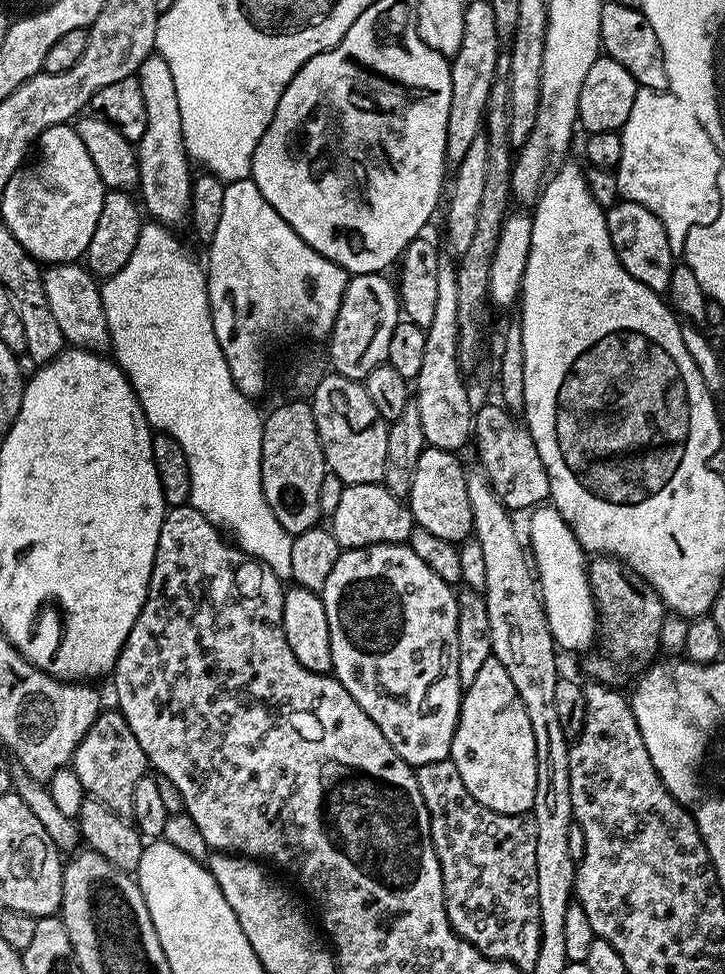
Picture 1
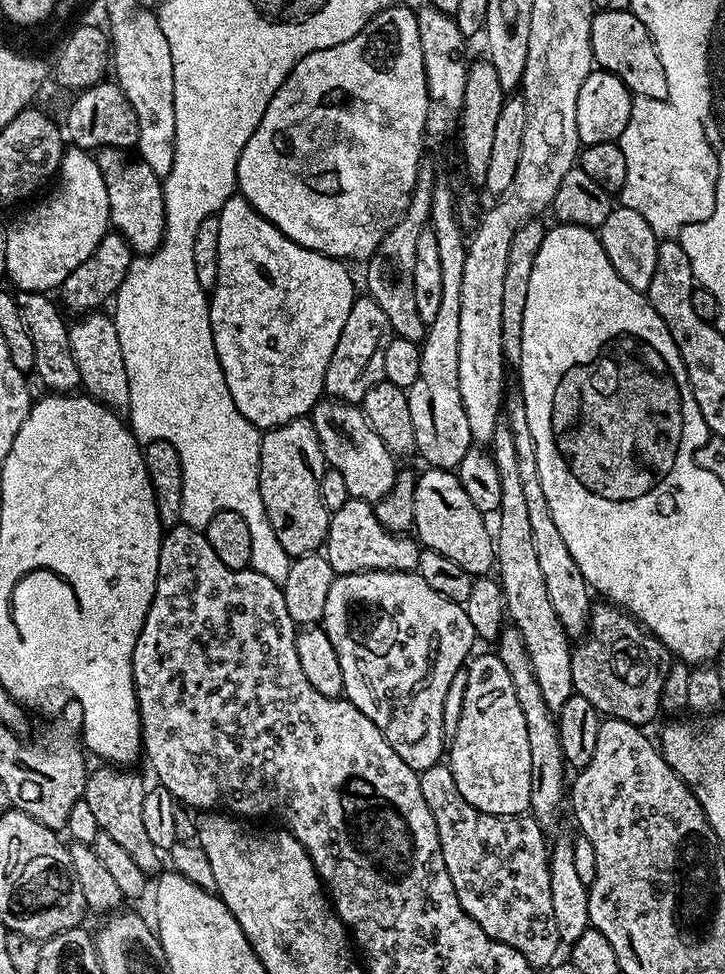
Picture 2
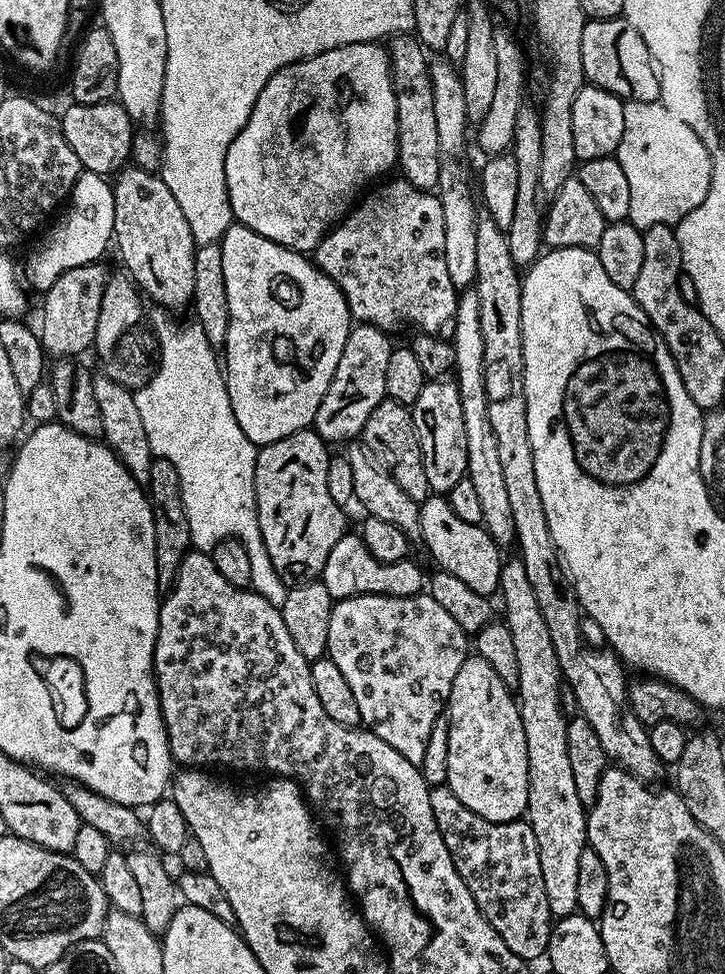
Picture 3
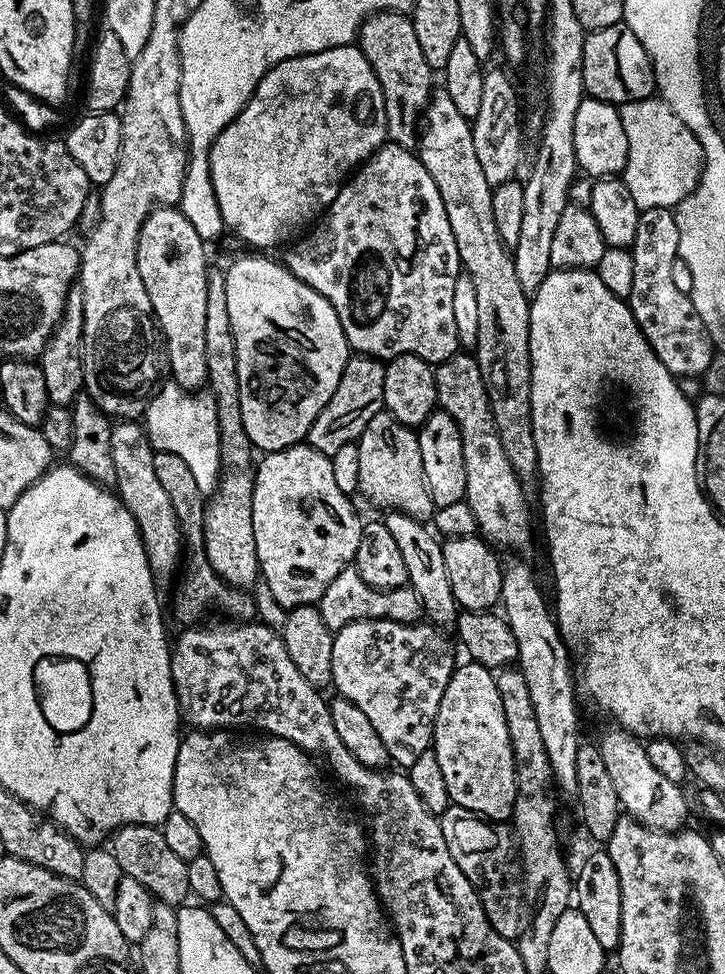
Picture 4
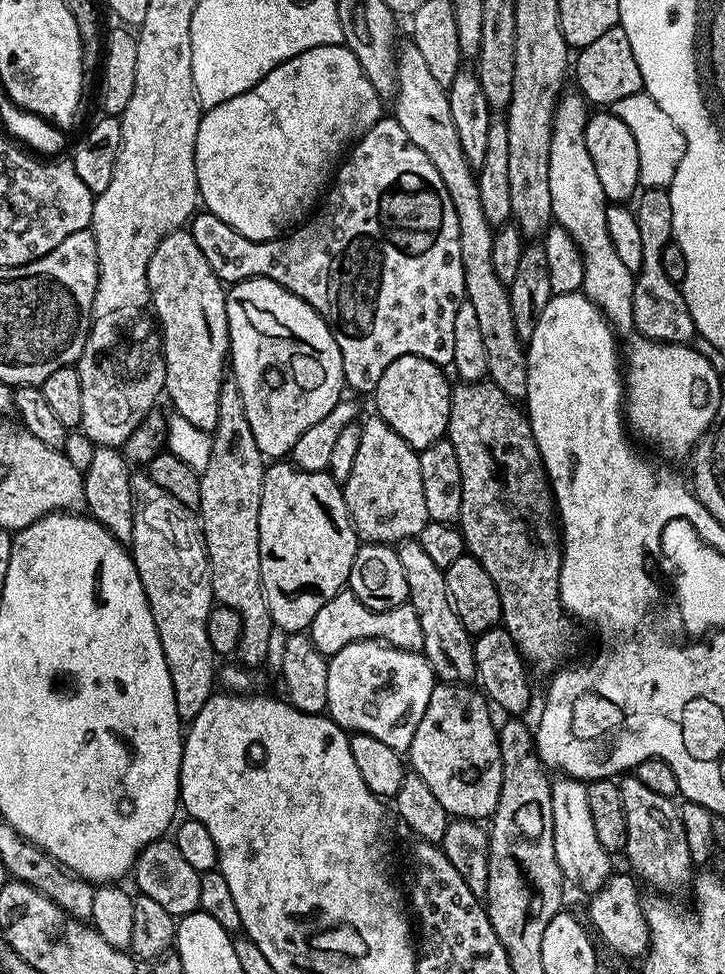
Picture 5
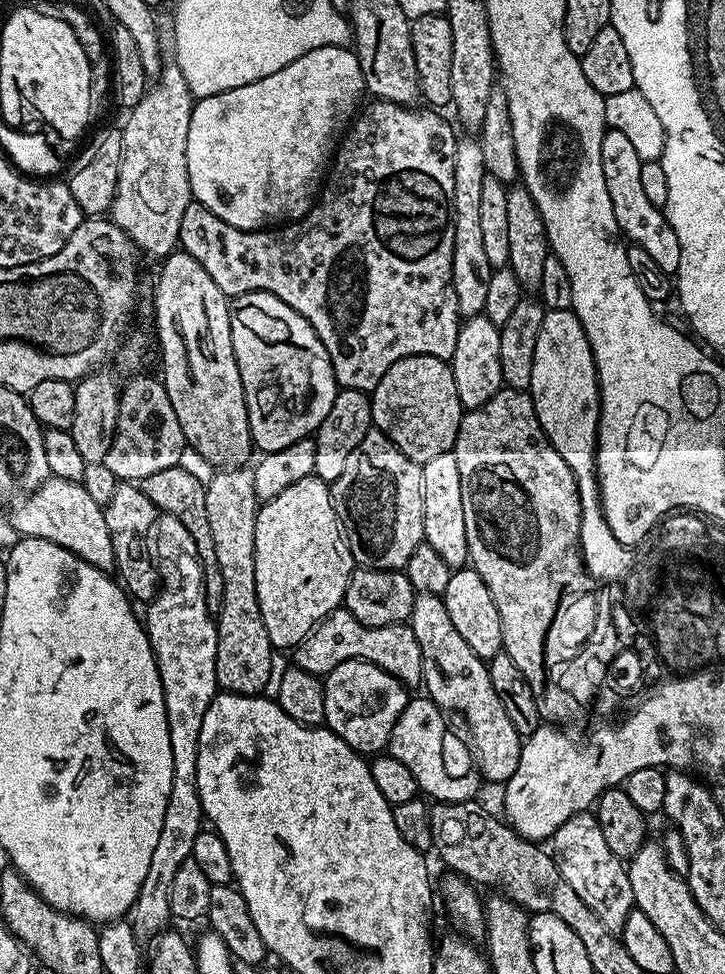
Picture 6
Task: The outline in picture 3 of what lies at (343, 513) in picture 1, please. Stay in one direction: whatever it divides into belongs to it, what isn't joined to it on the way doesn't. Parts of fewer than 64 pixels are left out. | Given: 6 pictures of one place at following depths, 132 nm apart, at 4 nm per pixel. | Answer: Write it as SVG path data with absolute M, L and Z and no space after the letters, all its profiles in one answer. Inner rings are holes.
M346 534L330 550L322 573L322 582L330 590L333 601L355 596L419 596L426 588L426 572L409 558L398 562L378 562L359 534Z

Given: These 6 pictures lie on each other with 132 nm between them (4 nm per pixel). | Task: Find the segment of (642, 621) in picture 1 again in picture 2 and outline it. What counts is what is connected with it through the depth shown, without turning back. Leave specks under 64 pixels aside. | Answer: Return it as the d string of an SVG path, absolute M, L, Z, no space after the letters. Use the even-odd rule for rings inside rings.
M596 602L588 630L572 650L572 687L575 695L586 698L600 711L601 717L648 726L656 715L661 715L659 700L673 661L663 640L630 613L611 602Z

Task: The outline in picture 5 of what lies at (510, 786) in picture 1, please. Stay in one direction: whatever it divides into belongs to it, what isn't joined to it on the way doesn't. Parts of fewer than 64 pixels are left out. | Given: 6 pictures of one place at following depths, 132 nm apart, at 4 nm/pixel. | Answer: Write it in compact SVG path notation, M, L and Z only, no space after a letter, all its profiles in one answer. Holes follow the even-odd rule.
M460 682L436 683L426 714L422 714L418 730L414 730L406 760L411 771L430 786L431 793L445 807L449 817L484 822L498 806L502 754L498 724L492 721L489 701L483 691L468 687L472 686Z

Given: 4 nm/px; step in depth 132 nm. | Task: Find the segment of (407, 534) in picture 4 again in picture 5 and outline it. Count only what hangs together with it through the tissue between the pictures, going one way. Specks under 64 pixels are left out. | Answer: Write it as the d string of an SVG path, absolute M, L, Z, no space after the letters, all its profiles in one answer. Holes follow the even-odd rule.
M419 539L401 540L396 548L398 558L406 570L408 598L422 622L424 656L436 672L440 682L468 682L475 677L473 637L462 626L458 614L452 605L452 599L446 586L445 569L434 566L433 560L422 550Z

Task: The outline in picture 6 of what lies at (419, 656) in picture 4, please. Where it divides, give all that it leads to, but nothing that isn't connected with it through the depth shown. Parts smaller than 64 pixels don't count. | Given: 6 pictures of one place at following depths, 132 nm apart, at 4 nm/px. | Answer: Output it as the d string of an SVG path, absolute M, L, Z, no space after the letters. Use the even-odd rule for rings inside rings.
M347 660L342 666L334 666L323 677L326 714L324 724L341 744L349 744L361 754L380 754L387 749L388 739L394 730L394 722L408 704L410 692L386 670L365 660Z

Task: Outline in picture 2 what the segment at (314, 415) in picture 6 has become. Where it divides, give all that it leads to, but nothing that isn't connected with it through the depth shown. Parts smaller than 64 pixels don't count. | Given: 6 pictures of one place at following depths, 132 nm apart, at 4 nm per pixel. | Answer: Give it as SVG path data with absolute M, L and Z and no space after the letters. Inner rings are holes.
M237 194L223 201L218 213L218 278L216 287L211 289L208 317L214 338L214 350L218 354L218 362L222 366L222 374L226 378L226 386L230 390L230 398L234 398L234 406L255 428L267 430L277 428L291 420L307 417L313 406L325 395L324 379L326 366L330 366L330 354L334 354L334 346L338 346L338 338L342 334L342 326L346 326L346 314L350 314L350 306L356 301L358 289L352 285L352 276L348 273L349 265L334 256L323 256L301 244L295 244L289 236L284 236L250 202Z

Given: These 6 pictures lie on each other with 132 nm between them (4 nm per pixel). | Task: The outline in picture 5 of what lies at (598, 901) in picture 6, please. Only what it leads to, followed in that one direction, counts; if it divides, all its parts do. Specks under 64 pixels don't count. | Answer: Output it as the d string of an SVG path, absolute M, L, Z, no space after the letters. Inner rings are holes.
M560 776L552 780L551 813L554 823L554 852L559 869L565 879L576 882L591 894L603 888L614 868L608 853L598 840L594 821L591 819L590 802L587 801L588 787L581 780Z

